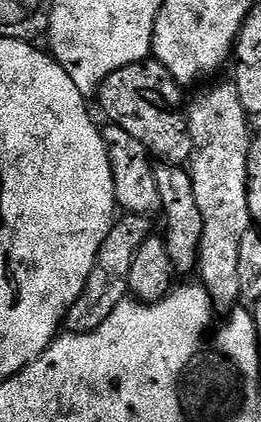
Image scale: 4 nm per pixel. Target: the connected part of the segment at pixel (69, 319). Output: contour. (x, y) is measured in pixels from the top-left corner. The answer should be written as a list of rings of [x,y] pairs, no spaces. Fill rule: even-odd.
[[[128,213],[119,216],[111,225],[104,243],[100,243],[100,251],[96,255],[96,263],[92,267],[92,275],[88,275],[88,283],[84,283],[84,291],[80,291],[80,299],[72,303],[66,312],[65,328],[70,333],[90,333],[116,311],[118,304],[128,297],[128,271],[132,267],[132,259],[136,259],[136,251],[140,251],[140,243],[152,235],[151,218],[141,213]]]

